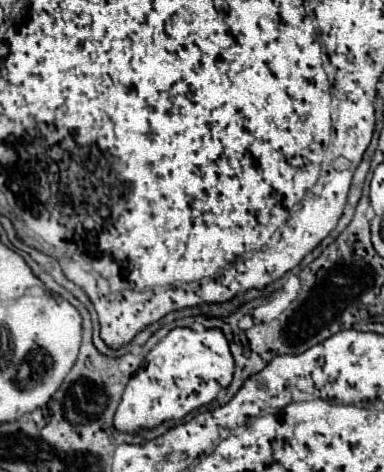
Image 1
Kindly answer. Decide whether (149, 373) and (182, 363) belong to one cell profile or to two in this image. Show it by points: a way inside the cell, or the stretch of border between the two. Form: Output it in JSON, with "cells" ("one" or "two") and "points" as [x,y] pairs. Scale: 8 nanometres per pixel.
{"cells":"one","points":[[159,375]]}

